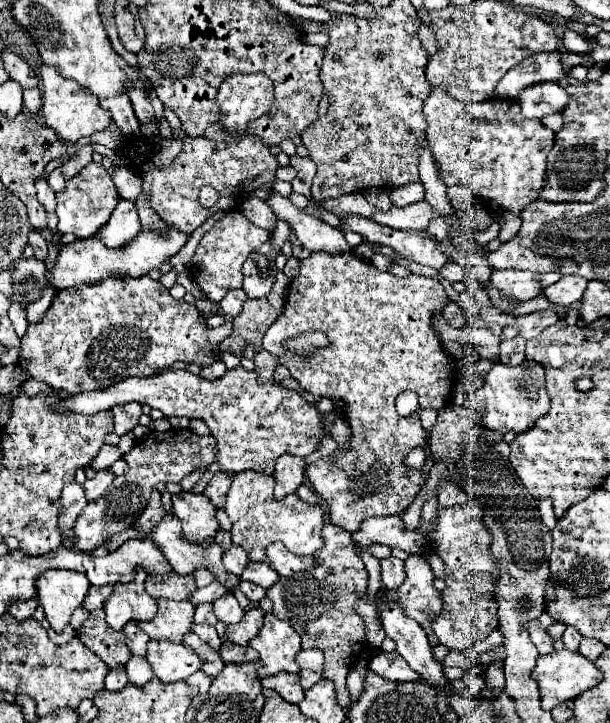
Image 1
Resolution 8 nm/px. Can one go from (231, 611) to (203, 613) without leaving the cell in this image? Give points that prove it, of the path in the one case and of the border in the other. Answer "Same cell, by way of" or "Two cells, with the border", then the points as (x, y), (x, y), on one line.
Two cells, with the border (213, 605), (213, 612), (220, 621)

